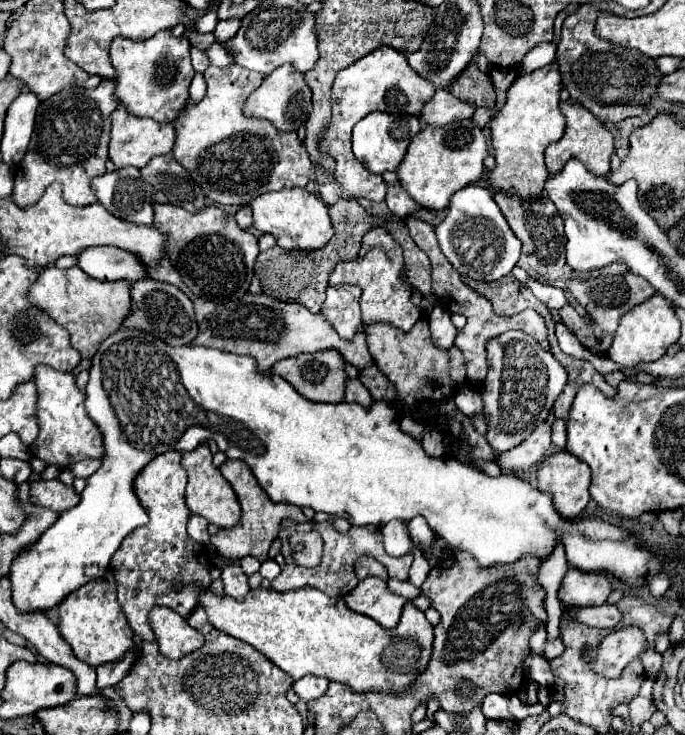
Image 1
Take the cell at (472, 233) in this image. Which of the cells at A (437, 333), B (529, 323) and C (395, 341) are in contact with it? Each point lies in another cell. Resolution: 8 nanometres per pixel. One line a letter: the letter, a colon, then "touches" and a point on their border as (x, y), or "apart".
A: apart
B: touches (445, 255)
C: apart

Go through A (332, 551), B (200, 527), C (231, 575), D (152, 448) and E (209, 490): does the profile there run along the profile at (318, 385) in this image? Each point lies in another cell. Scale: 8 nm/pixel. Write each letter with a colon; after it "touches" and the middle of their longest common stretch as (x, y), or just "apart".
A: apart
B: apart
C: apart
D: touches (300, 394)
E: apart

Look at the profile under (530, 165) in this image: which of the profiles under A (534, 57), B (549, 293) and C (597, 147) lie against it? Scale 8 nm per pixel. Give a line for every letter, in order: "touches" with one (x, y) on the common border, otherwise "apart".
A: touches (538, 68)
B: apart
C: touches (554, 141)

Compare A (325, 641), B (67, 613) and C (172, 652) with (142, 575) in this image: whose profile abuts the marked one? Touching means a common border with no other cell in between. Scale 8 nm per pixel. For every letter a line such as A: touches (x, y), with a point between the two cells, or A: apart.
A: touches (198, 594)
B: touches (120, 604)
C: touches (166, 607)

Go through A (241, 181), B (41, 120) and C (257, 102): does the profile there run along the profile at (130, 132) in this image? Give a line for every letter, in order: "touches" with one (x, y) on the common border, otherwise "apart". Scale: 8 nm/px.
A: touches (174, 138)
B: touches (110, 131)
C: apart

